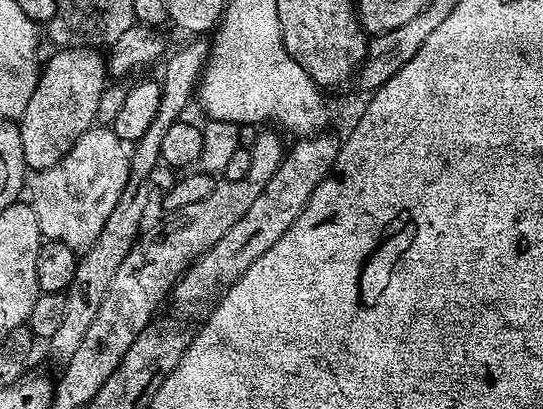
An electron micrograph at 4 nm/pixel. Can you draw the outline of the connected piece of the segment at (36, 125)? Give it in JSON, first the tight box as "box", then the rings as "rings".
{"box":[17,47,109,172],"rings":[[[65,47],[54,53],[56,55],[48,63],[46,60],[42,64],[37,89],[33,89],[33,97],[29,97],[29,106],[17,120],[23,156],[32,172],[57,165],[73,149],[77,139],[91,127],[96,126],[97,104],[101,101],[101,93],[109,85],[108,60],[98,50],[90,47]]]}

